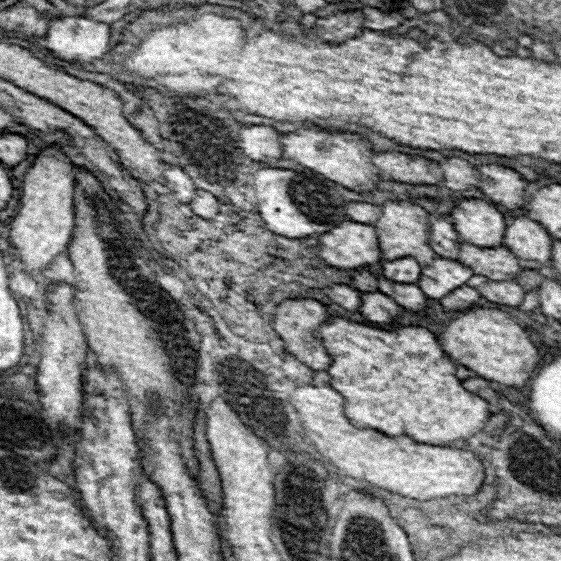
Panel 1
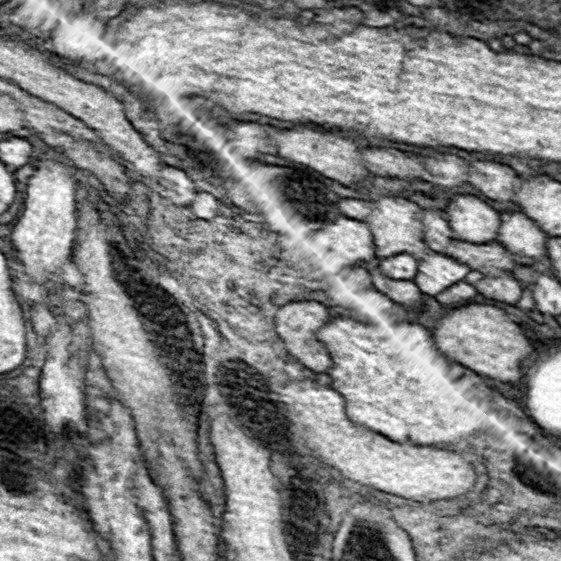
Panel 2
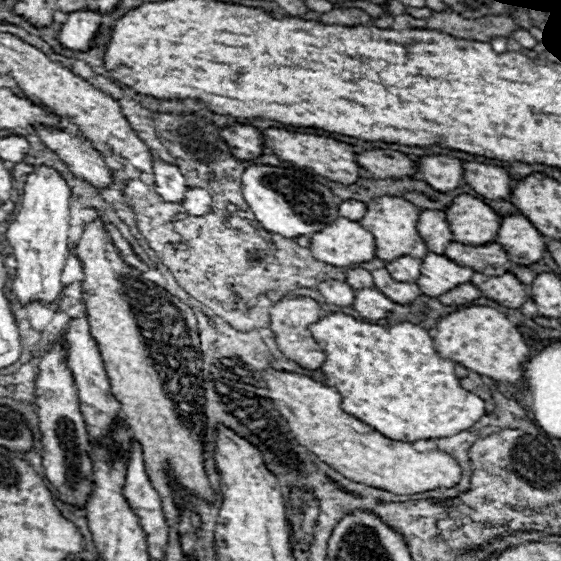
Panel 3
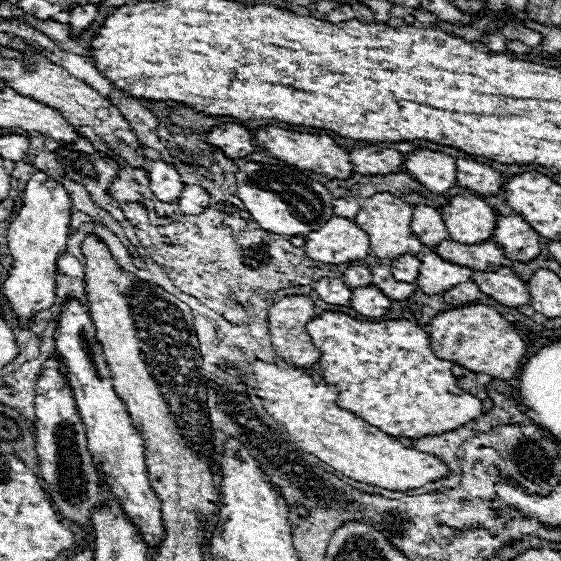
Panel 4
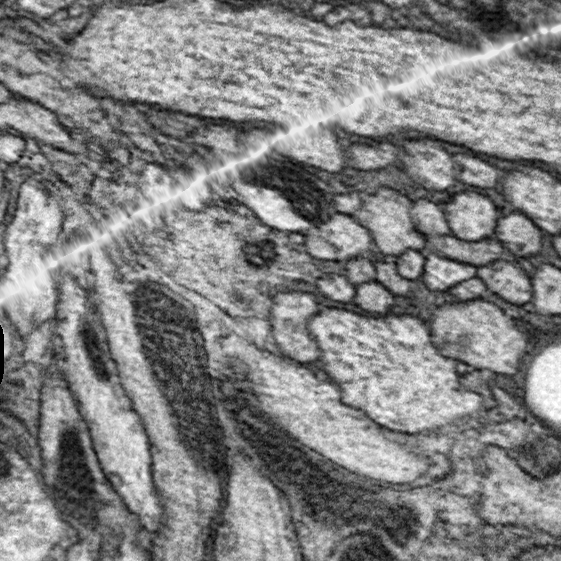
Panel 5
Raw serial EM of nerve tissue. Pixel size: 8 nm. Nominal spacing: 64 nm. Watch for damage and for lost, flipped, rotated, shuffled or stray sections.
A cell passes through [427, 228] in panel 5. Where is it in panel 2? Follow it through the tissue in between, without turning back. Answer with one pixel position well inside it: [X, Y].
[438, 234]

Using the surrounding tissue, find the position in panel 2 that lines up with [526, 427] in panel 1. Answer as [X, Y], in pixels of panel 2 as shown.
[521, 426]

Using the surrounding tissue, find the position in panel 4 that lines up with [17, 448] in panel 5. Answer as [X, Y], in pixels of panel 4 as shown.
[12, 450]

